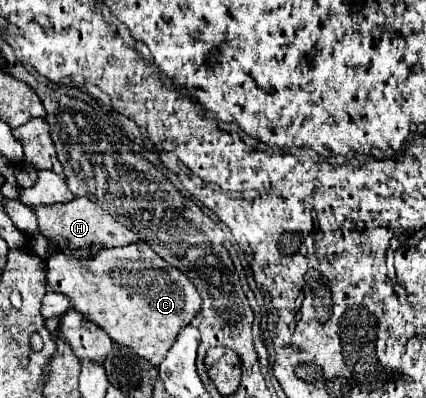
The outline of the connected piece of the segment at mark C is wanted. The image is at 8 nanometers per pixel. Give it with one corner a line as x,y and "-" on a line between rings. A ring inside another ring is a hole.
135,242
121,248
105,248
89,260
79,260
75,256
57,252
47,260
47,282
55,292
69,296
71,306
101,326
115,342
131,348
135,354
155,366
165,358
169,346
175,344
179,330
187,326
201,310
201,296
191,280
159,258
145,242

